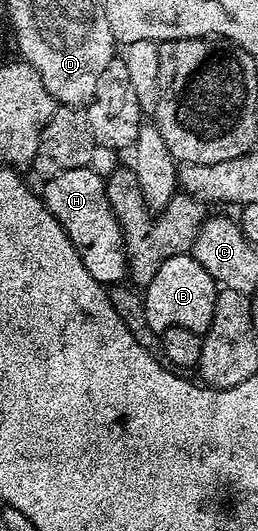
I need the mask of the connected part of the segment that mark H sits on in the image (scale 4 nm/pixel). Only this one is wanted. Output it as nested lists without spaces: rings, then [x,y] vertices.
[[[83,166],[70,172],[47,179],[43,183],[44,207],[52,213],[54,220],[62,224],[66,236],[74,244],[80,259],[86,264],[86,272],[94,280],[105,284],[120,284],[128,278],[128,255],[124,252],[124,234],[110,208],[106,196],[106,182],[95,174],[95,169]]]

